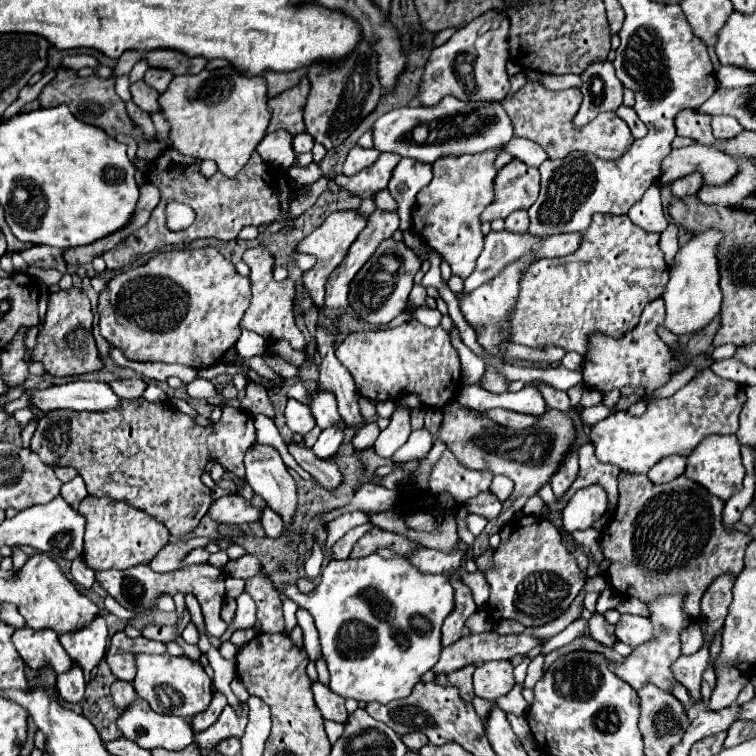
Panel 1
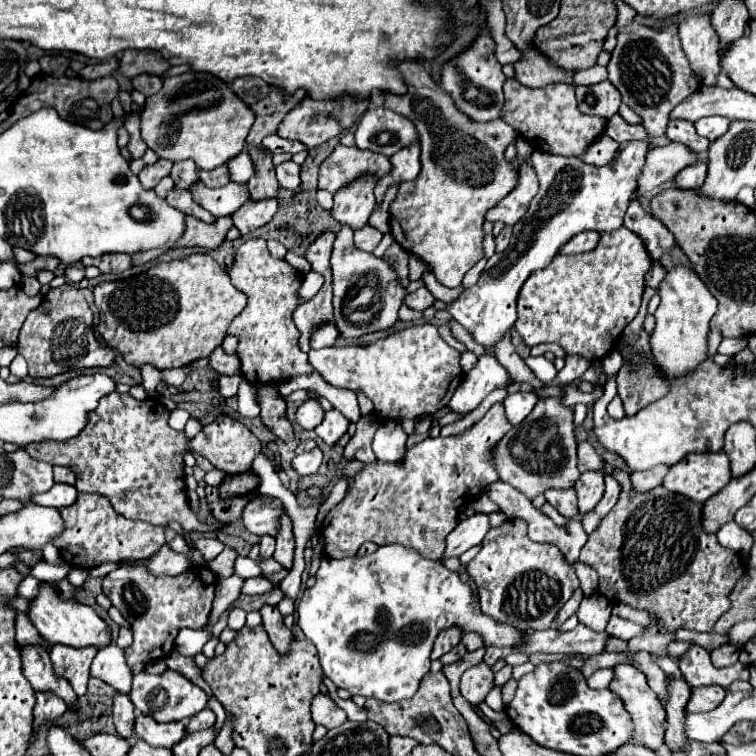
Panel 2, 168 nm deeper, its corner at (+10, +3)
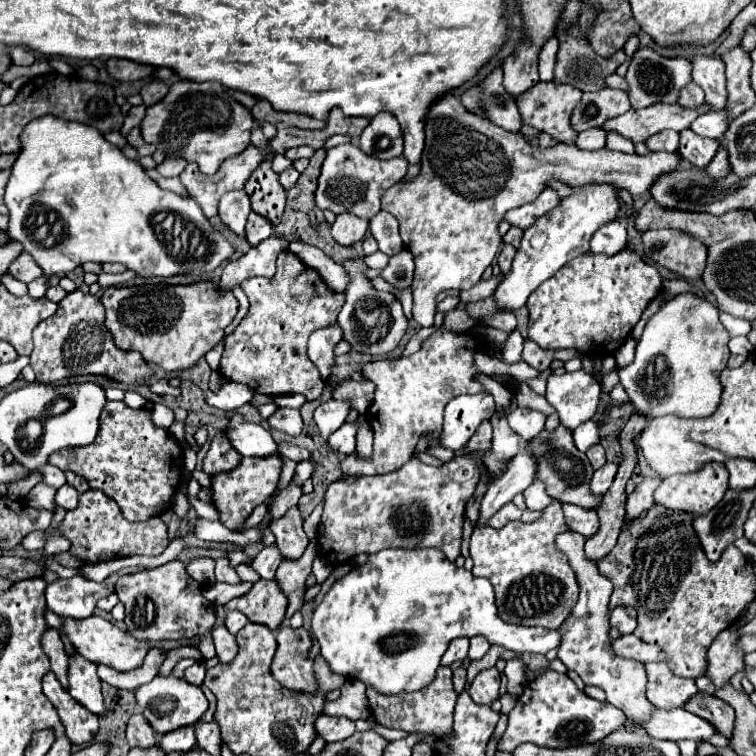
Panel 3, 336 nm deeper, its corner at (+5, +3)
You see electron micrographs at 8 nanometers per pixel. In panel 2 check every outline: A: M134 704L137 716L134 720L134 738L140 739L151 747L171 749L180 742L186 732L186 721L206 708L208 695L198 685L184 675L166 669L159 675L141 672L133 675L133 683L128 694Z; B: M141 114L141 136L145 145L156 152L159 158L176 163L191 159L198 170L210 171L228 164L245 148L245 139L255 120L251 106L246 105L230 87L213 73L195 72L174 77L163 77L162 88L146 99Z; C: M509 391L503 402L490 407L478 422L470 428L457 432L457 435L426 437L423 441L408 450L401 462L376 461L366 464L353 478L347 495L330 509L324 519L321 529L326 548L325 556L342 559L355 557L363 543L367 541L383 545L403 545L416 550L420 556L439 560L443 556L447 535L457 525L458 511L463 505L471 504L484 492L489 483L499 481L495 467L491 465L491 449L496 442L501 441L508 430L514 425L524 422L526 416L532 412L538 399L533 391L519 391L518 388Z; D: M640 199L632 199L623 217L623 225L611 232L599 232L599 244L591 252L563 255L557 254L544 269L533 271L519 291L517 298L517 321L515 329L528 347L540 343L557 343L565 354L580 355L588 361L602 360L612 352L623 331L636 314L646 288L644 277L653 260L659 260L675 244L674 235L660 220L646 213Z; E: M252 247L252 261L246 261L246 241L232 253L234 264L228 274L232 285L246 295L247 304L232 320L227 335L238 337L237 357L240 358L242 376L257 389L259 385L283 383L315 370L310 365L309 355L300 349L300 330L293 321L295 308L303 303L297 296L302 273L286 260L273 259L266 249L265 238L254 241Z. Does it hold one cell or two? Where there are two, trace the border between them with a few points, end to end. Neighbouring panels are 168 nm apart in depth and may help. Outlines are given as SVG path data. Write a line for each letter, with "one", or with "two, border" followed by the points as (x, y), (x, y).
A: two, border (137, 713), (146, 713), (161, 723), (172, 720), (185, 722)
B: one
C: two, border (503, 402), (504, 415), (512, 425)
D: two, border (623, 223), (643, 243), (652, 260)
E: one

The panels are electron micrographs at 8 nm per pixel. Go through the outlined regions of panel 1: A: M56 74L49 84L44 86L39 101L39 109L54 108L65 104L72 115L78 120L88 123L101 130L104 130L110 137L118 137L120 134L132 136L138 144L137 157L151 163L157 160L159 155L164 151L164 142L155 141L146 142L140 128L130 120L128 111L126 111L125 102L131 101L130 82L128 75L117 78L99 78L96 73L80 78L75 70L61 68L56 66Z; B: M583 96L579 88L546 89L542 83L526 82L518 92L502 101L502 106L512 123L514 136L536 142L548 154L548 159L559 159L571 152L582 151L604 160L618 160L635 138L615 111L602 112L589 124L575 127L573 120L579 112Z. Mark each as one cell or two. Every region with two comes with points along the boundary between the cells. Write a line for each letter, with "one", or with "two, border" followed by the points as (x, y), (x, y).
A: two, border (115, 78), (115, 92), (124, 103)
B: one

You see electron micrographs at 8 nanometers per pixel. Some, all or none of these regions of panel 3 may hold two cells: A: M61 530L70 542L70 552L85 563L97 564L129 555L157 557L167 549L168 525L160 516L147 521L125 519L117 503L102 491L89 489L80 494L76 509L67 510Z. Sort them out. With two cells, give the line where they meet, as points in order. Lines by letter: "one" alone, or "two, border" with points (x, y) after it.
A: one

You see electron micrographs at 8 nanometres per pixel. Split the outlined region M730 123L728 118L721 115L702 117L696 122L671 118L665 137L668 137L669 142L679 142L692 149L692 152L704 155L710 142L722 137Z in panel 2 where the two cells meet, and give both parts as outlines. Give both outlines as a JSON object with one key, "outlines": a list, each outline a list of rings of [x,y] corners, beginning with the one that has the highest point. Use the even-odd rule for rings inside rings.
{"outlines":[[[[721,115],[702,117],[695,122],[696,131],[700,136],[714,142],[728,131],[731,121]]],[[[671,118],[667,125],[665,137],[669,142],[679,142],[686,147],[692,149],[692,152],[704,155],[711,141],[700,136],[696,131],[695,122],[685,119]]]]}

